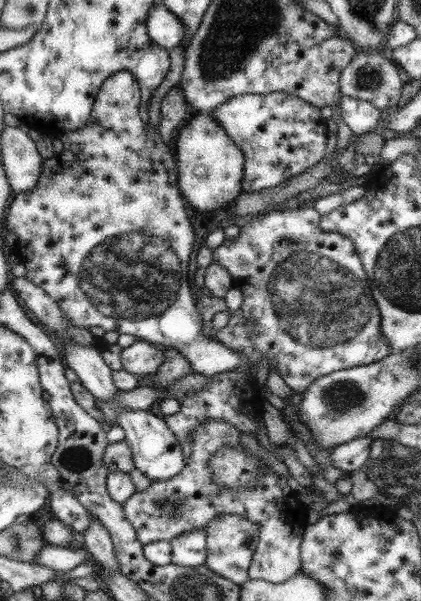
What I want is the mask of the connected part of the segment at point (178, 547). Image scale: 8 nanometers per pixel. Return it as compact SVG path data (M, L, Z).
M204 529L189 531L170 542L171 563L183 567L195 567L206 560L206 532Z

